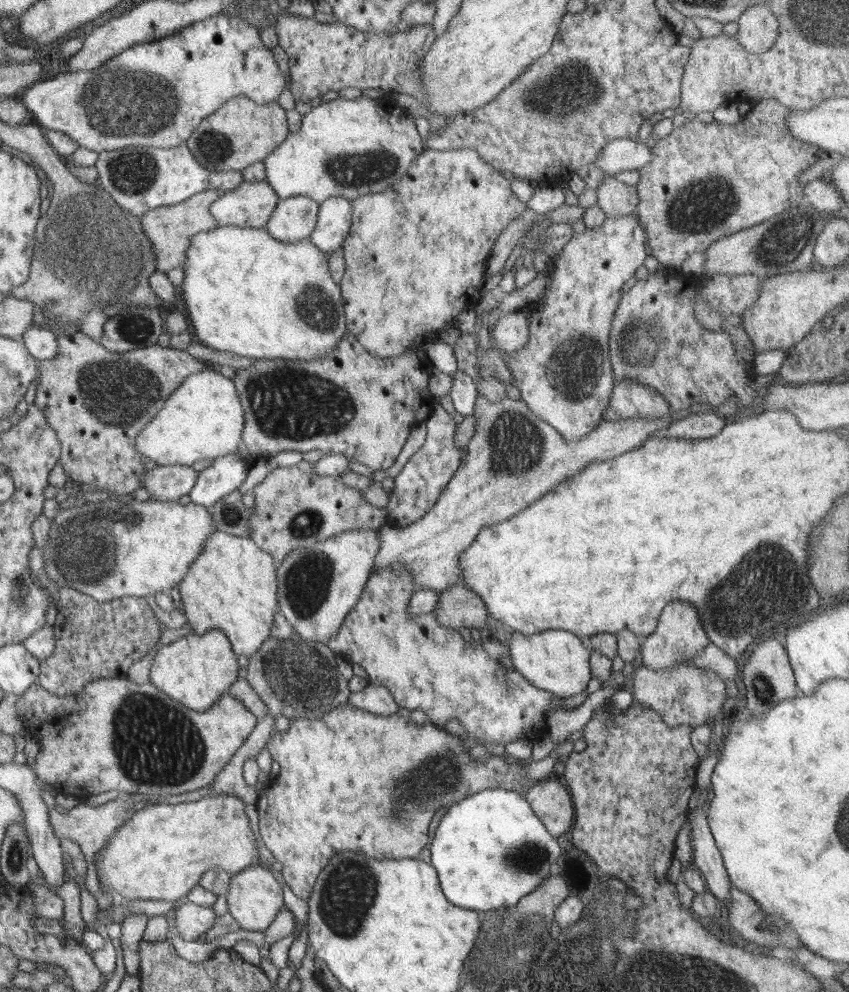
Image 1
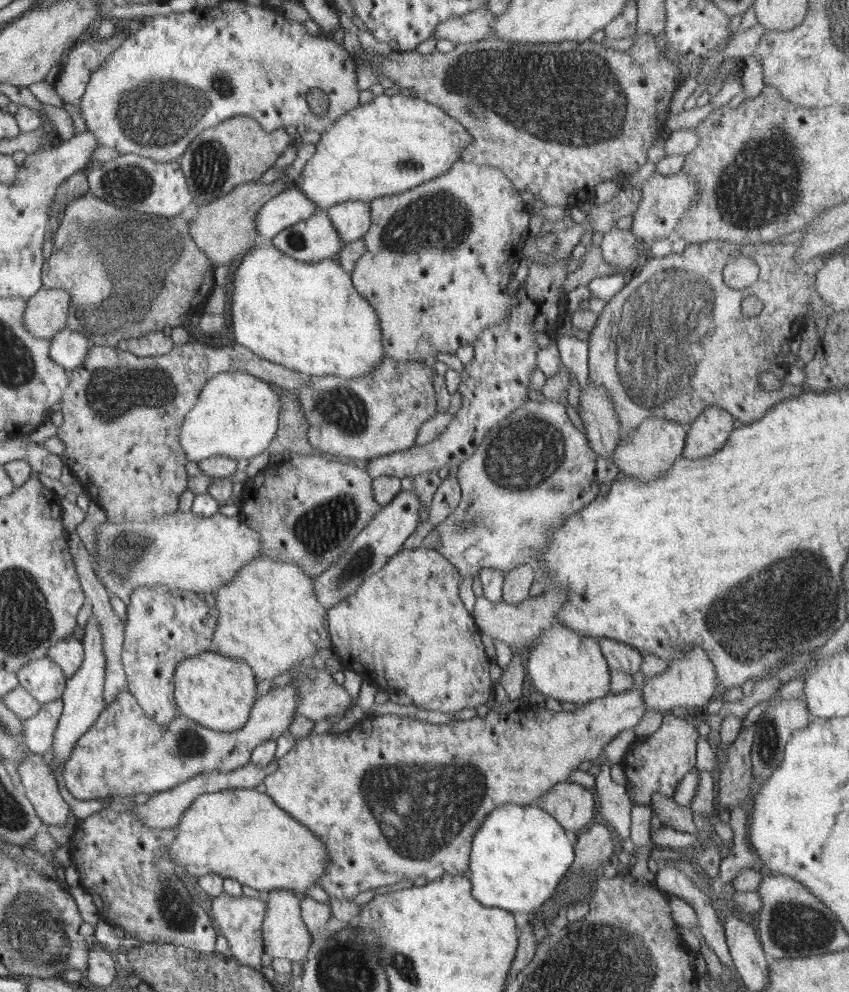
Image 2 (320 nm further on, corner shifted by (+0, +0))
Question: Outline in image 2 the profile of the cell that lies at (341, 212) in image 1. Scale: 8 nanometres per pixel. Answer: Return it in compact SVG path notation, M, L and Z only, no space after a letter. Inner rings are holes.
M346 201L326 210L345 243L362 239L371 225L371 201Z

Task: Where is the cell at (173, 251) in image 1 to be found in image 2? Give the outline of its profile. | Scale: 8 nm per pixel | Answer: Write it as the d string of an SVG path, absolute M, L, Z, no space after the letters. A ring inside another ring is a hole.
M250 182L235 186L230 194L218 200L197 206L197 214L189 220L189 234L214 268L236 261L255 246L258 238L255 225L257 212L276 194L278 192L270 184Z

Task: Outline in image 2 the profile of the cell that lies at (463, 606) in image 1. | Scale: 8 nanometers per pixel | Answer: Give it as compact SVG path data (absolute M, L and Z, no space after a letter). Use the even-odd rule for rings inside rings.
M550 589L539 597L531 597L518 604L510 604L504 600L492 603L482 596L476 599L471 614L480 633L502 640L512 652L520 652L522 648L534 644L543 630L562 626L559 621L559 610L563 609L567 598L569 598L568 589Z

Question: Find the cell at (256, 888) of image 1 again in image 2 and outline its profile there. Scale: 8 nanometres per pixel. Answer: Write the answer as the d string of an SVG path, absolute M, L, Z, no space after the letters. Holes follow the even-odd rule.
M272 890L264 893L267 900L266 915L262 923L265 953L273 958L288 958L291 962L305 962L314 935L302 920L301 896L290 890Z

